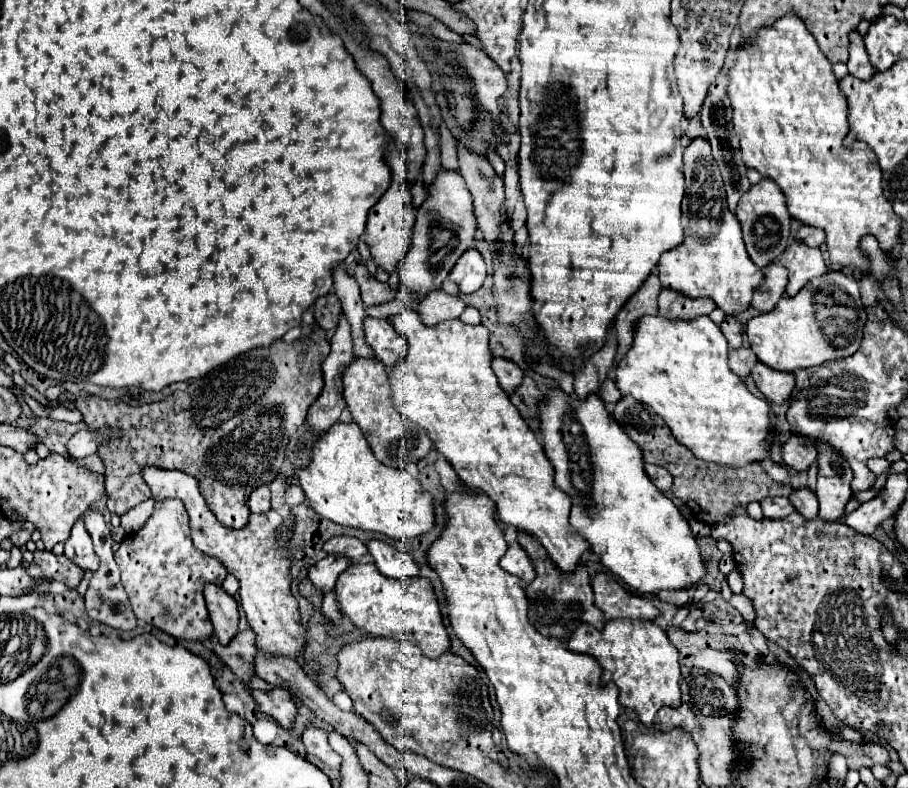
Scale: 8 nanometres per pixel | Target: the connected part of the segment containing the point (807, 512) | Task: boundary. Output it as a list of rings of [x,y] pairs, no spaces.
[[[797,489],[789,495],[789,501],[793,503],[793,507],[809,521],[809,519],[815,519],[817,517],[817,511],[819,511],[819,505],[817,505],[817,499],[813,495],[811,489]]]

